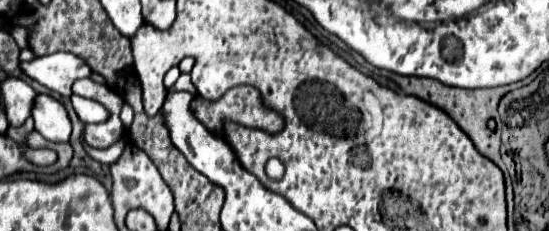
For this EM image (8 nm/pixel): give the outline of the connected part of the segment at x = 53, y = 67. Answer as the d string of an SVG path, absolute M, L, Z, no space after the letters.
M53 53L37 57L31 63L21 63L21 69L31 79L63 97L71 95L71 85L77 79L87 79L93 75L89 65L73 53Z

